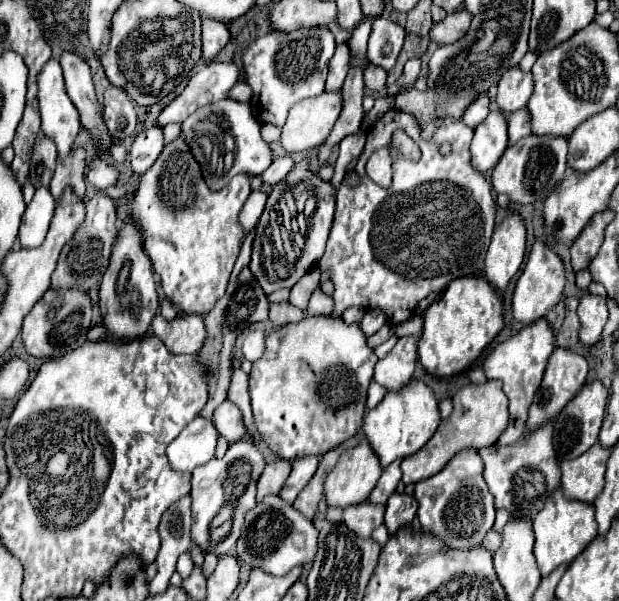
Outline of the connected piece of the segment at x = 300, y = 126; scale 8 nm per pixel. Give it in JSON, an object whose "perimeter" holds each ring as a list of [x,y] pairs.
{"perimeter":[[[324,91],[320,97],[298,101],[282,127],[282,147],[288,153],[314,149],[326,141],[342,111],[342,93]]]}

